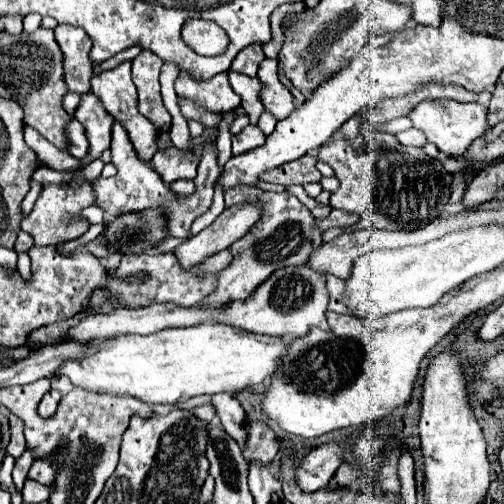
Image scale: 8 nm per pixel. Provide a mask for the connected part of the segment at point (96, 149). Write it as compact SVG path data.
M84 94L80 100L80 108L76 108L76 120L84 126L86 138L88 138L88 154L80 160L80 166L90 164L92 160L100 158L100 154L110 146L110 136L112 136L112 116L104 110L102 102L92 94Z

